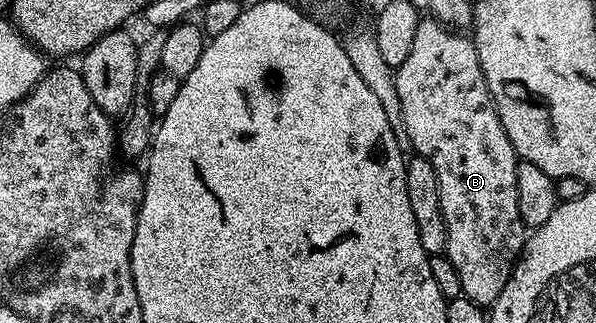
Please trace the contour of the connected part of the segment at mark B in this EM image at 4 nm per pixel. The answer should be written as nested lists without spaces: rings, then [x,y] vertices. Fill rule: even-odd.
[[[433,18],[419,19],[416,26],[416,34],[412,37],[412,50],[404,63],[396,69],[394,74],[396,82],[396,94],[400,94],[400,110],[404,118],[404,130],[408,130],[408,138],[412,138],[412,146],[417,155],[423,156],[428,162],[432,162],[432,170],[436,170],[436,178],[440,182],[440,210],[444,214],[444,226],[448,234],[445,255],[452,262],[456,274],[460,274],[460,286],[462,295],[467,296],[472,302],[483,306],[493,306],[496,298],[500,298],[500,290],[508,282],[514,265],[526,247],[528,229],[520,218],[520,205],[516,203],[516,166],[519,158],[514,152],[512,142],[508,142],[508,134],[504,134],[504,126],[500,126],[500,118],[496,114],[496,106],[490,97],[488,82],[484,82],[484,70],[480,70],[480,58],[474,49],[473,39],[469,35],[459,34],[451,30],[439,20]]]

